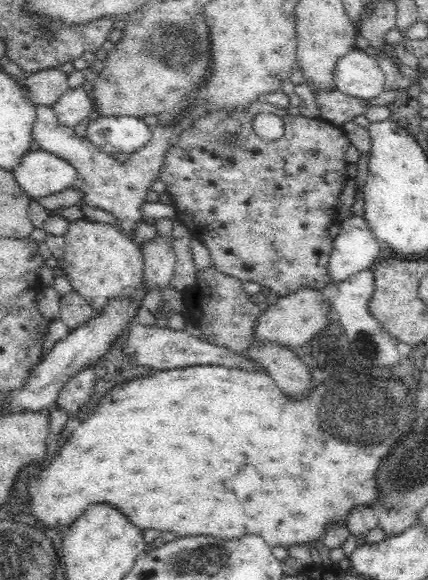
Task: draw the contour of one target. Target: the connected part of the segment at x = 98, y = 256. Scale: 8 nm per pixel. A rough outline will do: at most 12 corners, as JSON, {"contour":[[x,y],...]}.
{"contour":[[70,221],[64,268],[96,313],[134,296],[141,246],[116,225]]}

